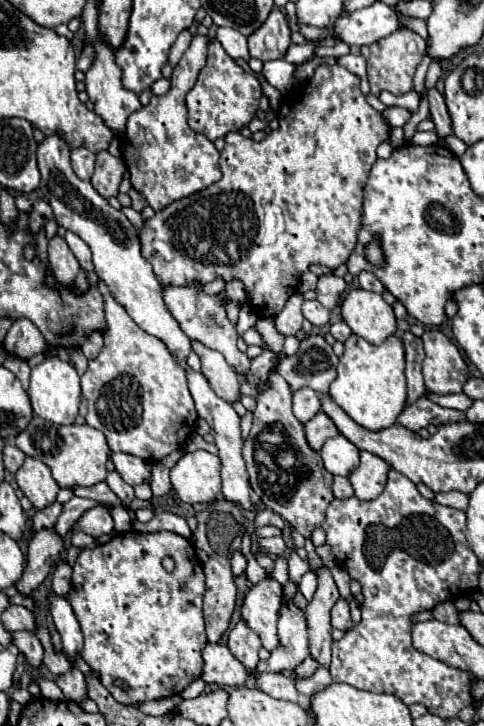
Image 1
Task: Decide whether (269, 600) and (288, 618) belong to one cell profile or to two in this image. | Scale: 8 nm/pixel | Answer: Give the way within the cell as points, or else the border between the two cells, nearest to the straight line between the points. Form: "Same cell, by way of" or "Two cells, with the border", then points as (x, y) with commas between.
Two cells, with the border (271, 653), (279, 648), (277, 621), (283, 596)

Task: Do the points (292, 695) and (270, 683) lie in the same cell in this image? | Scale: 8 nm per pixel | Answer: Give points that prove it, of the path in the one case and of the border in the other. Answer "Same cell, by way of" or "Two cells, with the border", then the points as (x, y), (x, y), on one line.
Same cell, by way of (283, 684)

